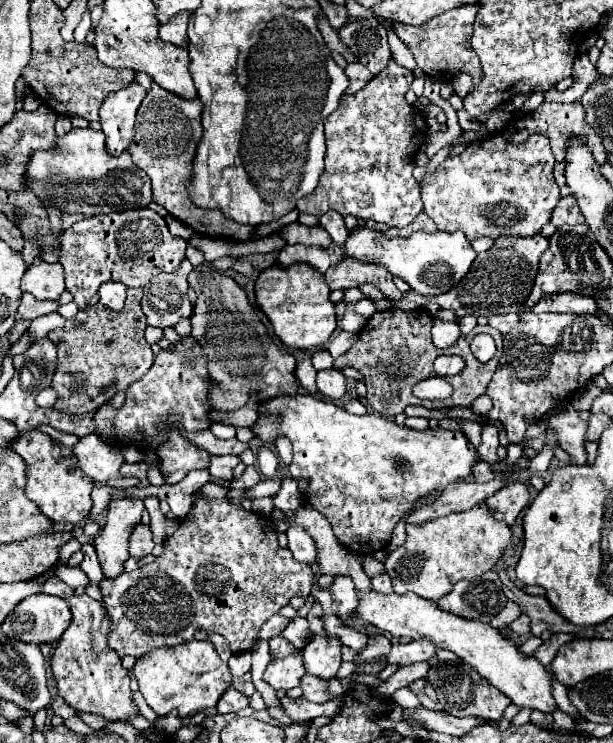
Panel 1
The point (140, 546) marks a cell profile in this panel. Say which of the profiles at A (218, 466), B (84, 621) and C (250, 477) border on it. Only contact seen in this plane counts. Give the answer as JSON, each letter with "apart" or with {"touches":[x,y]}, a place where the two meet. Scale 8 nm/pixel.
{"A":"apart","B":"apart","C":"apart"}

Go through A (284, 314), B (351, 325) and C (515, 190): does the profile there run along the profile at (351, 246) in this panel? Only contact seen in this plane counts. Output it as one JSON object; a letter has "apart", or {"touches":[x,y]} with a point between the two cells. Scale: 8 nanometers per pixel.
{"A":{"touches":[302,263]},"B":"apart","C":{"touches":[457,231]}}

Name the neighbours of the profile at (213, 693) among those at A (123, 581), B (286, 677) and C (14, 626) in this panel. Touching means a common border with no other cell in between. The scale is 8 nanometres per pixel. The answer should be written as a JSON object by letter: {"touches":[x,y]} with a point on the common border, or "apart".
{"A":{"touches":[163,647]},"B":"apart","C":"apart"}

